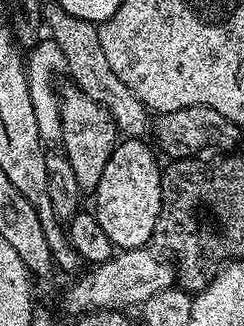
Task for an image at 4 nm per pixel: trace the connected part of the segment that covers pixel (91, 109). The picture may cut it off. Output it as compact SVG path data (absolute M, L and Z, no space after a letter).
M74 85L59 92L60 97L60 137L62 152L78 179L81 192L95 192L98 181L102 179L102 169L106 169L106 161L110 161L110 153L114 153L118 142L116 122L110 113L98 101L94 101L77 89Z

